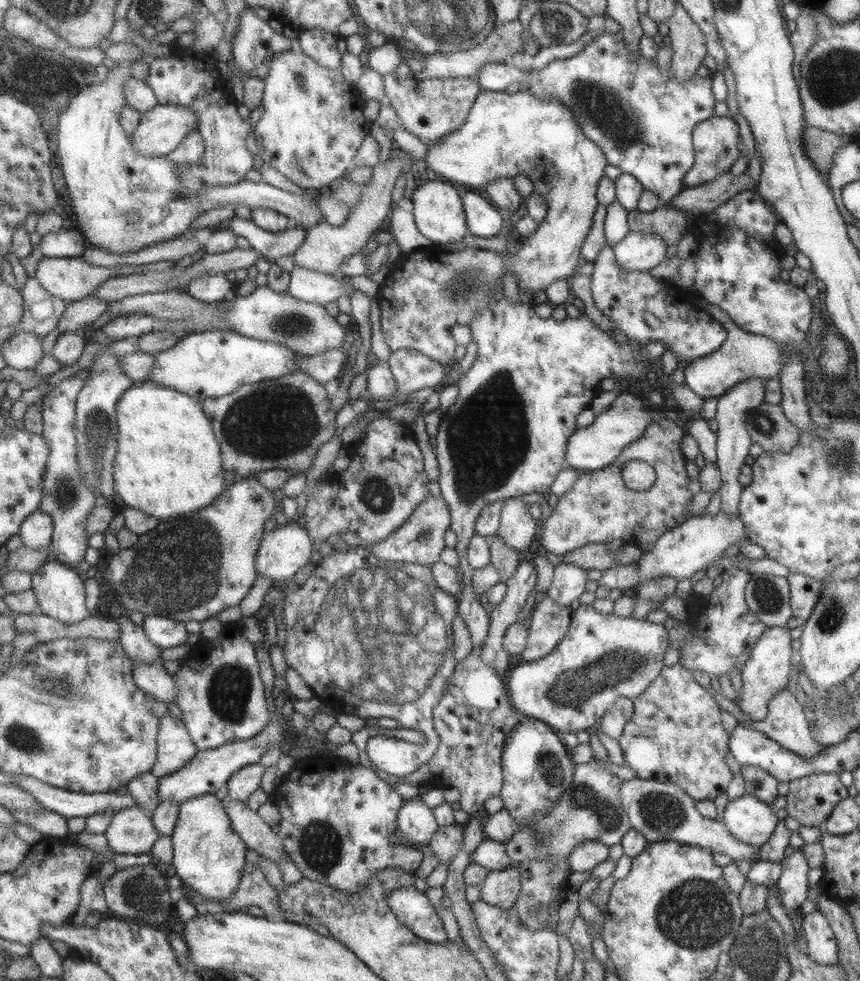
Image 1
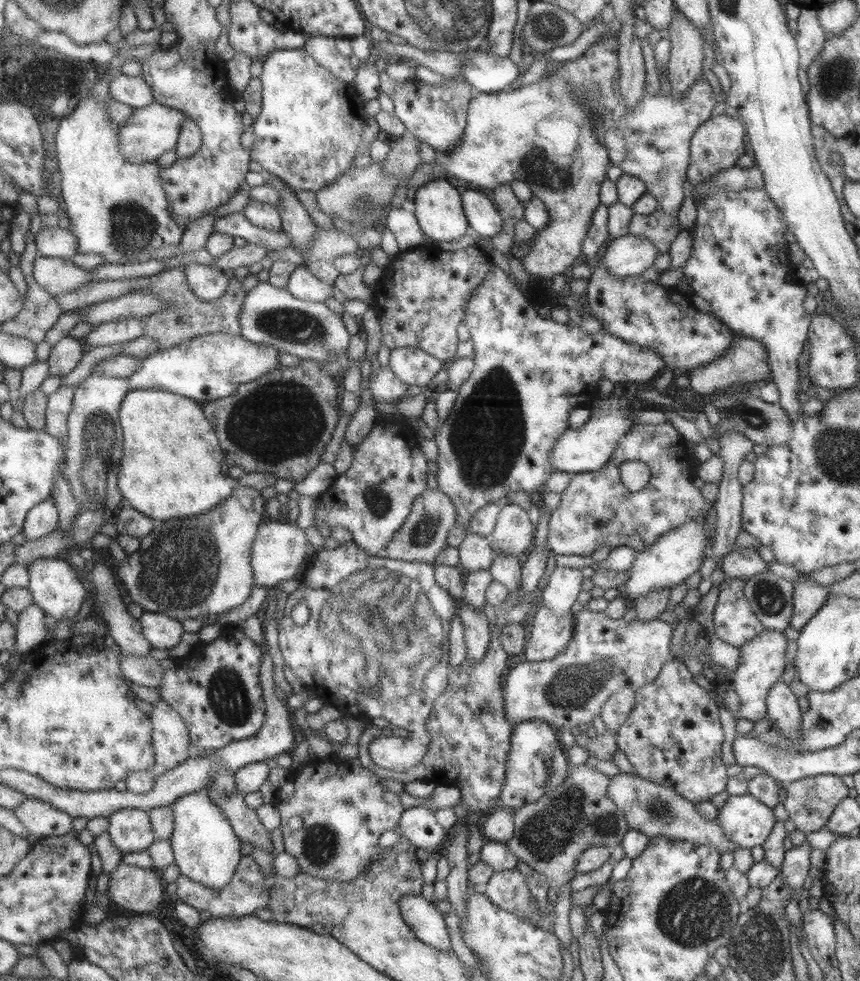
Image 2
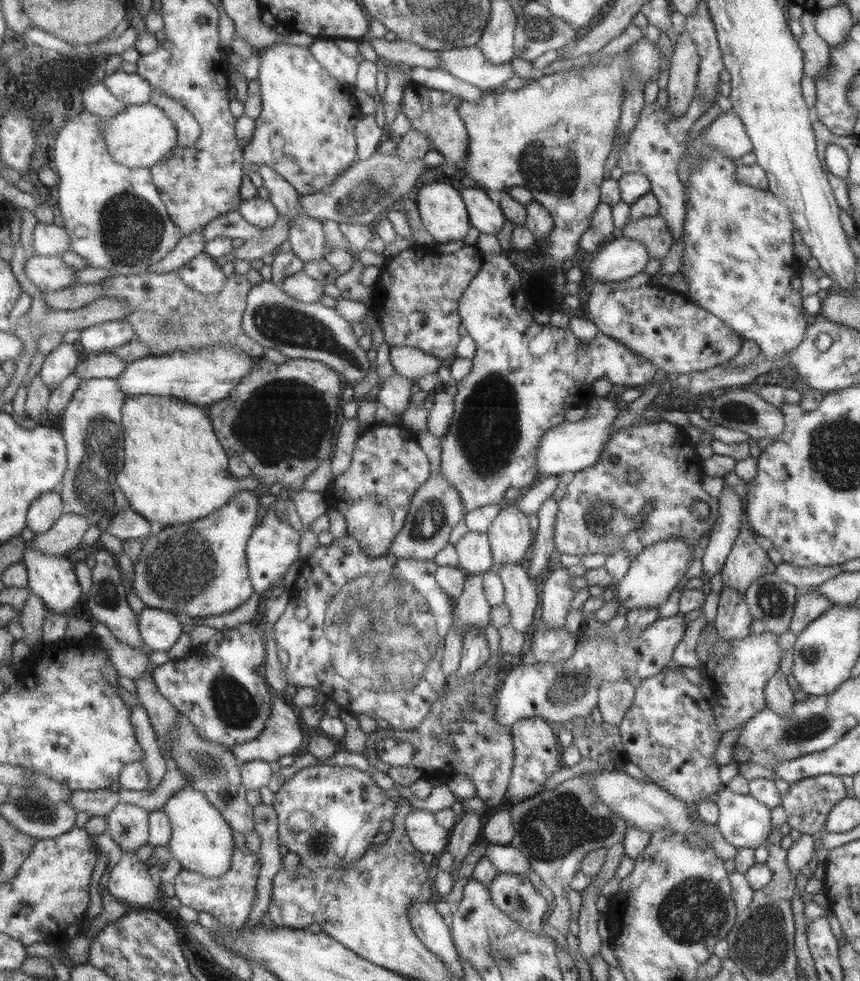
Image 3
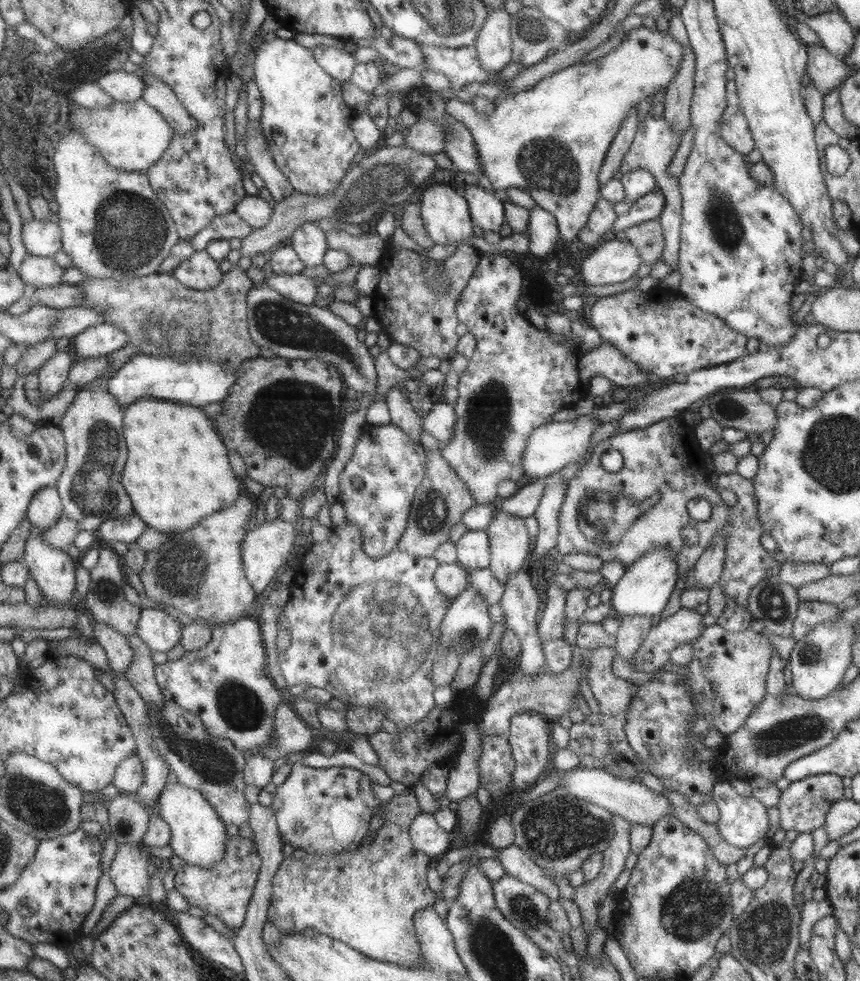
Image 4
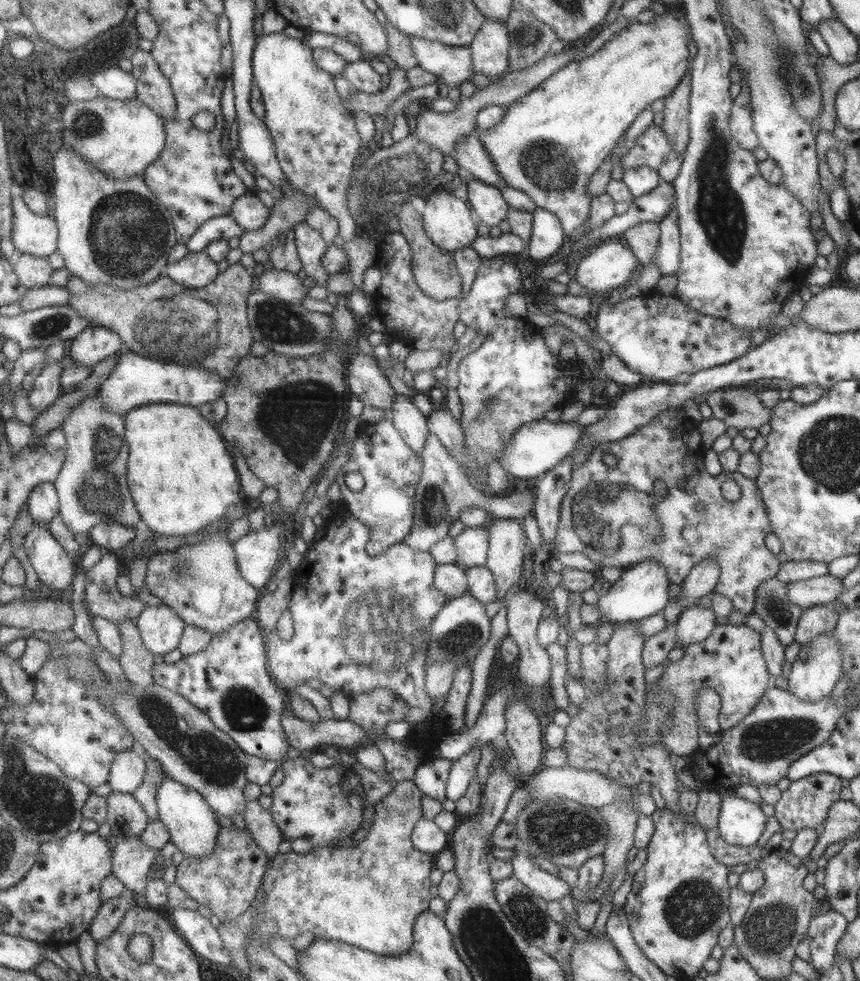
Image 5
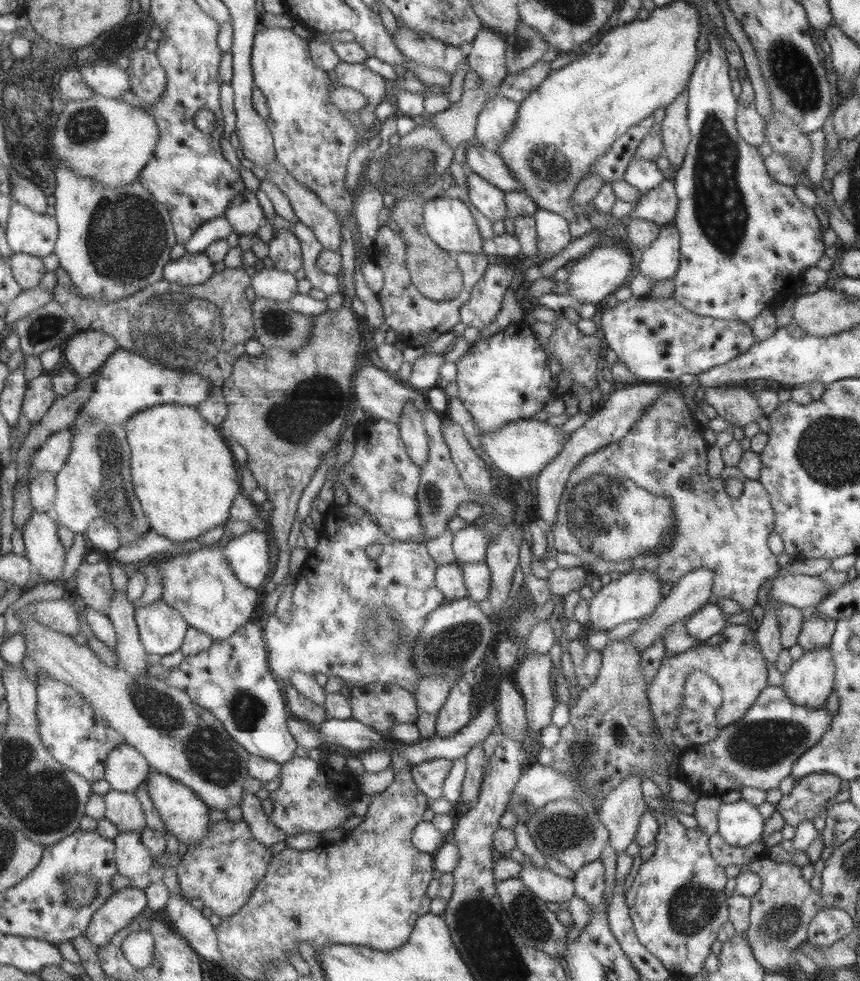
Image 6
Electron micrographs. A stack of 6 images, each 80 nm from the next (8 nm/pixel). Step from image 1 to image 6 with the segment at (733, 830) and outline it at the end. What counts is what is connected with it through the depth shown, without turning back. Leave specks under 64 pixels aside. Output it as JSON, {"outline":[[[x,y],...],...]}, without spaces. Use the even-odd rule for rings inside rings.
{"outline":[[[742,798],[735,802],[722,802],[717,811],[717,820],[717,834],[731,846],[743,847],[751,844],[760,838],[761,830],[763,830],[764,819],[759,815],[757,807]]]}

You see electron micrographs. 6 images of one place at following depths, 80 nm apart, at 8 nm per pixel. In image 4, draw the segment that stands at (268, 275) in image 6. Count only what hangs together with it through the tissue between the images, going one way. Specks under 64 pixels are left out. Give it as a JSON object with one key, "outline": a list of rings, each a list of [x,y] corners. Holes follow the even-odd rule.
{"outline":[[[300,273],[273,274],[265,278],[265,284],[281,296],[302,305],[311,305],[316,299],[317,287],[313,280]]]}

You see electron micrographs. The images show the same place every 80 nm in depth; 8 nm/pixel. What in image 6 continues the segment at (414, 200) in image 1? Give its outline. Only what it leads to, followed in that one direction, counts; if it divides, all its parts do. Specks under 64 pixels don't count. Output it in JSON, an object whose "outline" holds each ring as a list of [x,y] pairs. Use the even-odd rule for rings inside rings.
{"outline":[[[435,198],[422,205],[422,221],[427,236],[441,250],[453,253],[468,252],[482,253],[481,235],[477,232],[475,220],[471,217],[467,206],[461,200],[450,200],[449,198]]]}

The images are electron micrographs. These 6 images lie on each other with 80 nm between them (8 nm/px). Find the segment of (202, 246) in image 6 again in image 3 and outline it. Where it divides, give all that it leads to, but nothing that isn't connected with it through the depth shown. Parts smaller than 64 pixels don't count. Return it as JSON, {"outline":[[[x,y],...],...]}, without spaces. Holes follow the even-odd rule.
{"outline":[[[229,211],[211,219],[203,231],[203,242],[222,236],[227,238],[241,238],[241,240],[249,240],[257,238],[262,229],[249,224],[239,211]]]}

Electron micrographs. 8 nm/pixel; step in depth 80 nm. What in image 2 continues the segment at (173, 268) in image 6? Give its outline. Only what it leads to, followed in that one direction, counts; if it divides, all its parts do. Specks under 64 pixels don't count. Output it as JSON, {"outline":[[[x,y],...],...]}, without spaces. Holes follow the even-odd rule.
{"outline":[[[190,263],[184,265],[186,283],[199,300],[215,300],[225,294],[229,281],[223,270],[211,265]]]}

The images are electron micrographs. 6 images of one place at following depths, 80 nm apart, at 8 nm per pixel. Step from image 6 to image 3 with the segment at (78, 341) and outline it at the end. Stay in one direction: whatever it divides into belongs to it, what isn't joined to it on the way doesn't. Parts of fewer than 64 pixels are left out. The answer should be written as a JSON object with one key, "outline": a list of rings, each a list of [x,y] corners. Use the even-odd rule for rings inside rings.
{"outline":[[[107,321],[81,331],[80,342],[84,352],[93,355],[114,352],[115,348],[123,346],[136,338],[132,324],[125,321]]]}

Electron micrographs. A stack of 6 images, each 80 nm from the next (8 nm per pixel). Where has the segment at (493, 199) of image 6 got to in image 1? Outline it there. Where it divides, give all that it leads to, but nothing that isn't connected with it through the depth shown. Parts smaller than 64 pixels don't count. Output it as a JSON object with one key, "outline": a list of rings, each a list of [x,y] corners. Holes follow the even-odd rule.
{"outline":[[[475,189],[463,194],[461,201],[469,234],[489,238],[504,230],[499,209],[481,198]]]}

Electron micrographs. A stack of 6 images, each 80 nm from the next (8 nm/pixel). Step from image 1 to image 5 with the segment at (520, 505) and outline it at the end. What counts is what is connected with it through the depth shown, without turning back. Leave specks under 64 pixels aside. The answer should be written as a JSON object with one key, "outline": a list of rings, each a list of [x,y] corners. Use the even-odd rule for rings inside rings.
{"outline":[[[497,517],[487,535],[488,551],[484,565],[492,572],[495,581],[495,601],[501,601],[509,586],[523,576],[523,550],[529,548],[529,542],[522,521],[511,518]]]}

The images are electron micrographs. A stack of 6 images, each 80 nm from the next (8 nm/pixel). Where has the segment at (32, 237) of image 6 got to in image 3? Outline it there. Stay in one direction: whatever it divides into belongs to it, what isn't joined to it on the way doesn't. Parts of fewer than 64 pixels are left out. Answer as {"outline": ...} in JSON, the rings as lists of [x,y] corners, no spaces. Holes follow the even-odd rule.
{"outline":[[[39,221],[34,245],[41,256],[62,256],[72,250],[72,238],[65,227]]]}

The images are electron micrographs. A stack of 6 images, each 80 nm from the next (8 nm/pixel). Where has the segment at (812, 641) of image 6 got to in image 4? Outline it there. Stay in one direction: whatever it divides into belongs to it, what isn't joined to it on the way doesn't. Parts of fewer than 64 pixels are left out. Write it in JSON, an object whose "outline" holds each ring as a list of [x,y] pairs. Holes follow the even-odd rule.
{"outline":[[[798,601],[794,621],[792,622],[792,638],[796,641],[812,629],[813,625],[835,618],[841,607],[819,601]]]}

